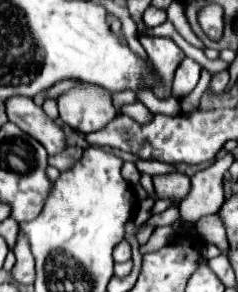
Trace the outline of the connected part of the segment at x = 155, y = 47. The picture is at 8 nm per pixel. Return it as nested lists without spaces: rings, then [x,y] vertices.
[[[156,36],[142,38],[142,46],[144,46],[150,62],[158,68],[162,80],[166,80],[166,84],[172,84],[174,72],[184,58],[182,50],[172,40],[164,40],[164,38],[156,38]]]

